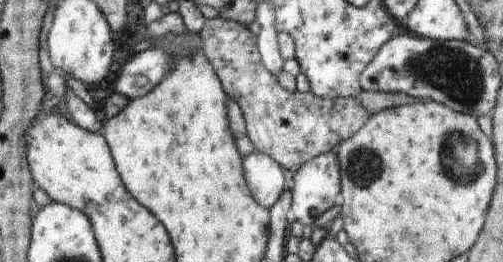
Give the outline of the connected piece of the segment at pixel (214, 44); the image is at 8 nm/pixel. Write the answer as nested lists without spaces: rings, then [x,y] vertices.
[[[219,16],[214,19],[206,19],[199,35],[202,40],[200,49],[219,77],[223,91],[229,99],[235,100],[242,110],[247,135],[254,147],[257,148],[258,152],[273,158],[285,169],[297,172],[315,157],[322,156],[325,153],[335,154],[343,141],[350,140],[351,137],[355,136],[355,133],[359,132],[359,129],[363,128],[363,125],[367,124],[367,119],[371,114],[363,109],[363,105],[355,99],[355,96],[323,99],[315,96],[312,92],[300,93],[296,90],[294,93],[289,93],[289,91],[285,91],[277,83],[277,79],[263,66],[257,45],[255,45],[255,37],[242,24]]]

